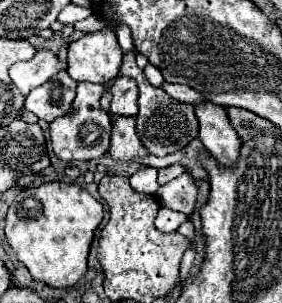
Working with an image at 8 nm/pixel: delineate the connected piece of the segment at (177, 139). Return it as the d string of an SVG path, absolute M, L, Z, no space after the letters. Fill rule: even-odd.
M130 51L130 53L124 55L120 75L132 77L138 83L138 91L140 91L138 107L140 107L140 111L136 115L136 127L138 127L136 131L142 137L142 143L148 145L148 151L152 155L164 157L164 155L170 155L170 153L178 151L180 147L188 145L192 139L198 137L198 119L196 119L194 107L190 103L180 103L180 101L168 97L168 93L162 91L160 87L150 85L148 79L144 77L144 71L138 69L134 57L136 57L134 51Z

